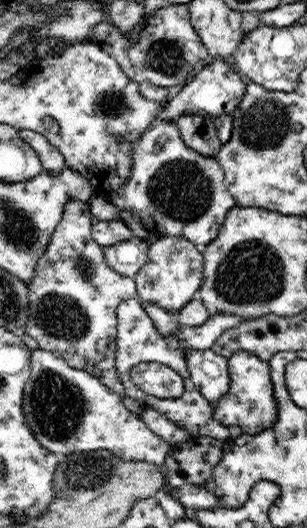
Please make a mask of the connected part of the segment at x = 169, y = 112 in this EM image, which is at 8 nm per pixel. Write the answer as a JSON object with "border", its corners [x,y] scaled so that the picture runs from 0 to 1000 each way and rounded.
{"border":[[[707,110],[694,117],[671,119],[622,155],[603,159],[557,191],[531,199],[511,225],[557,231],[609,216],[655,216],[691,225],[710,218],[752,218],[798,176],[801,159],[805,153],[769,136],[749,112]]]}

